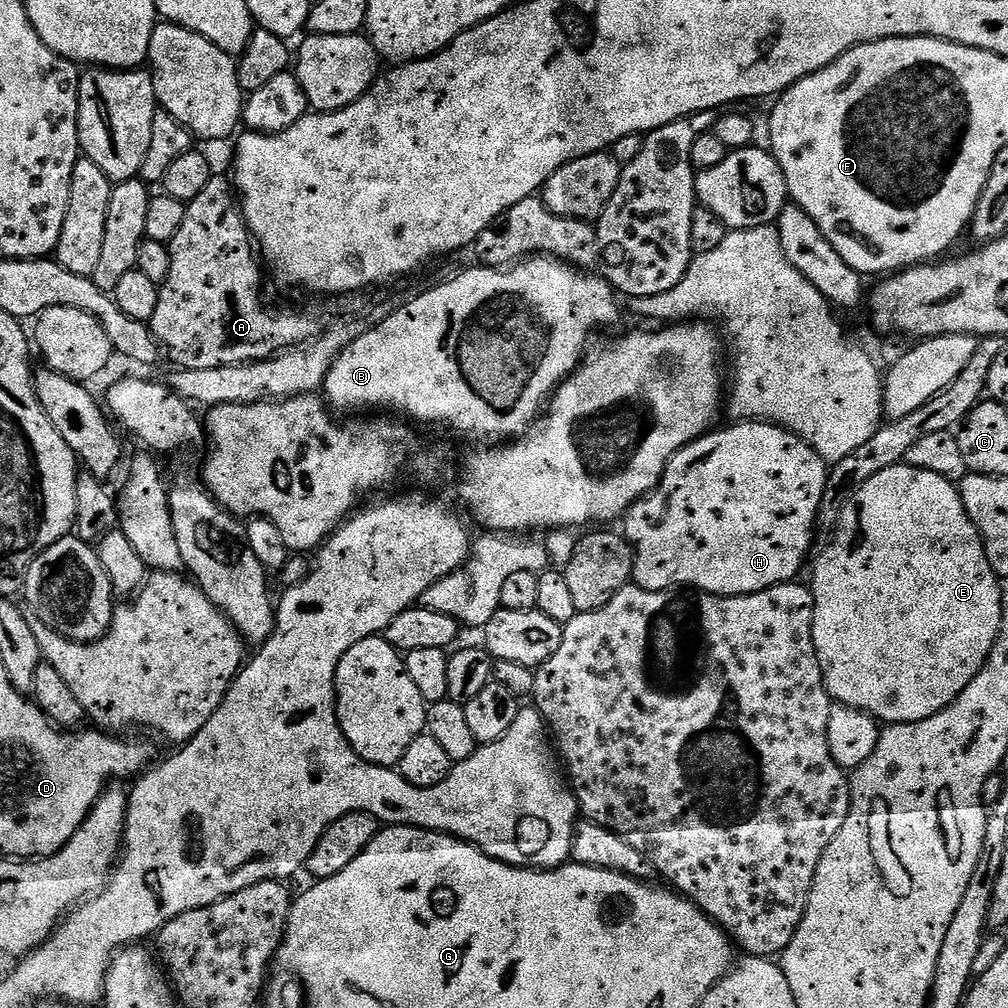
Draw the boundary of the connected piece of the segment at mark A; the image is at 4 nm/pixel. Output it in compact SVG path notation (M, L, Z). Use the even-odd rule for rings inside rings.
M213 174L208 185L203 188L202 194L198 194L198 198L187 201L184 217L182 218L182 226L178 229L178 234L174 234L174 238L167 245L168 253L170 254L170 274L166 274L164 283L160 285L158 307L154 310L154 318L150 321L150 327L152 329L152 337L156 339L156 343L166 353L167 359L169 356L176 363L175 367L177 369L214 370L222 366L253 364L256 360L268 360L271 356L277 356L279 352L283 352L285 348L293 348L299 344L305 344L307 340L314 340L321 335L320 320L314 313L271 312L264 305L264 300L260 297L260 283L264 280L263 274L260 273L262 264L258 259L258 252L254 247L252 234L248 231L248 224L244 221L244 214L241 212L237 197L234 195L233 181L229 177L227 180L226 177L220 176L220 174Z

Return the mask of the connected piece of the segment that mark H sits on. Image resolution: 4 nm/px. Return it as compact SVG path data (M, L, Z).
M736 422L733 428L724 428L721 432L709 431L693 444L687 444L672 455L659 484L648 495L637 500L623 517L622 535L632 547L632 580L635 587L662 592L687 586L692 590L709 592L711 596L749 596L779 584L795 581L812 548L812 536L816 532L816 515L822 502L822 494L828 485L829 465L804 440L798 439L793 432L787 432L777 424L763 422Z

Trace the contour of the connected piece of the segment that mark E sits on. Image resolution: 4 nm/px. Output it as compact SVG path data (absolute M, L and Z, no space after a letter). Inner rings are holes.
M903 462L890 466L874 474L874 478L866 482L866 486L856 489L850 502L842 510L842 522L829 544L832 545L817 558L810 581L814 598L814 650L822 666L824 684L828 688L829 696L837 704L869 712L885 725L922 722L946 710L946 706L953 704L958 694L962 694L962 690L966 690L966 686L970 686L970 682L974 682L974 678L983 670L984 663L994 650L1002 626L1002 584L986 558L984 539L966 514L959 487L938 474L930 474L930 470L918 470Z

